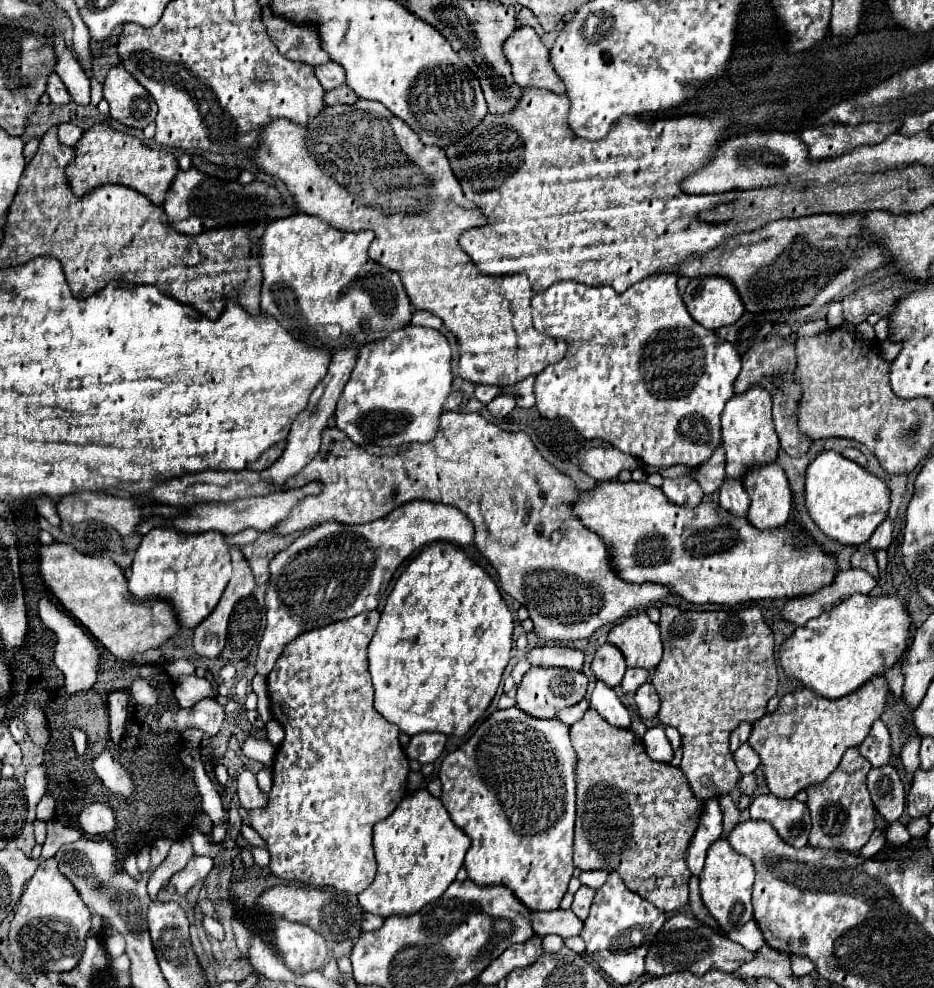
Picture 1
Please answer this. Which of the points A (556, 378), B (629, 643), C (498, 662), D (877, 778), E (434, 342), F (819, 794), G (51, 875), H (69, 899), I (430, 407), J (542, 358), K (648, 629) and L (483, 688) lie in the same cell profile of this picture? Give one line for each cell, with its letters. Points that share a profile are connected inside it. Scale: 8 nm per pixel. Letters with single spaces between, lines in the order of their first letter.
A
B K
C L
D
E I
F
G H
J

